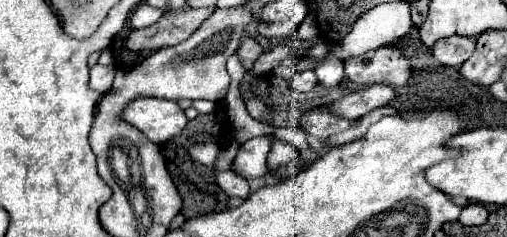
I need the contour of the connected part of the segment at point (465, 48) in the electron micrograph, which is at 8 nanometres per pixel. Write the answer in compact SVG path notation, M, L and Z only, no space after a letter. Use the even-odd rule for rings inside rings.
M453 35L453 37L447 37L447 39L437 41L433 45L431 53L443 65L461 67L469 59L469 55L473 55L473 49L475 49L475 39Z

